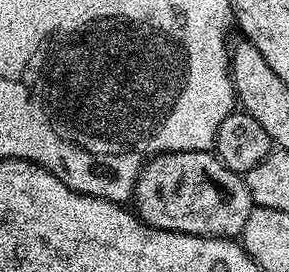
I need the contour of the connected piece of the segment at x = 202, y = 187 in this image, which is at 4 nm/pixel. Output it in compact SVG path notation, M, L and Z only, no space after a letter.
M211 151L153 156L138 174L132 200L136 215L151 228L225 238L243 233L254 207L243 175L231 172Z

